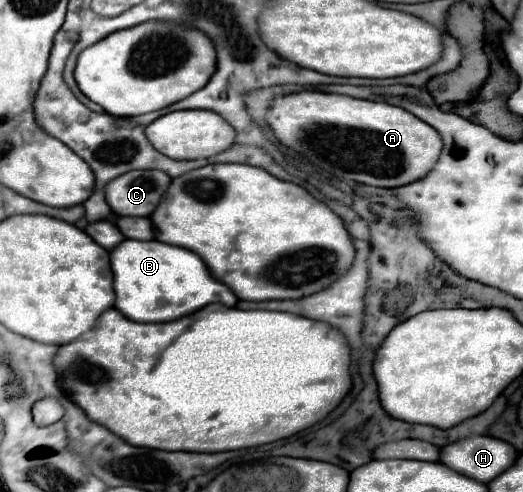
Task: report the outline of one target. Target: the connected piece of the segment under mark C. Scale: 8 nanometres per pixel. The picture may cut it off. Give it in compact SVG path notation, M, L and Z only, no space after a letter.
M128 171L108 183L106 201L120 217L150 217L170 183L164 171Z

